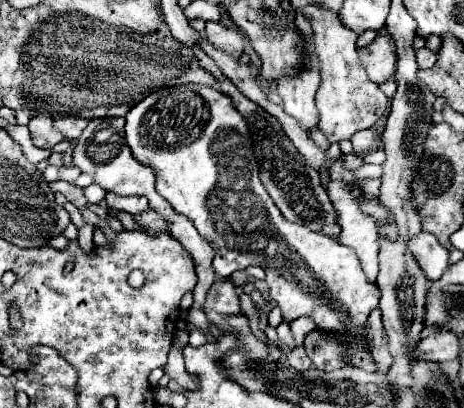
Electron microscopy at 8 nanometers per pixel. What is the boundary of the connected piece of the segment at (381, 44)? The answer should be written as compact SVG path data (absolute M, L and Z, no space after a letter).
M377 35L373 43L359 47L359 63L365 69L367 77L377 85L381 85L387 77L393 77L397 55L391 37Z

